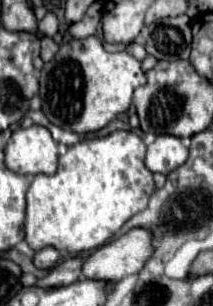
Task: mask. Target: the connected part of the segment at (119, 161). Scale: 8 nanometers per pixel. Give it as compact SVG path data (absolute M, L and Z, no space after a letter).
M114 131L106 137L84 139L76 145L70 145L62 155L62 143L58 143L58 171L54 175L34 175L30 189L26 193L26 215L24 222L24 240L34 251L44 247L54 247L58 251L80 253L96 249L112 239L120 227L138 211L146 209L146 203L154 191L152 173L144 165L146 145L132 131Z

